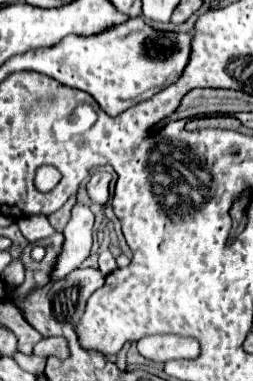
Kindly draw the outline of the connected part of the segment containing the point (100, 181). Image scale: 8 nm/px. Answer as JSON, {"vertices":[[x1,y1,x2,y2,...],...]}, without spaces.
{"vertices":[[96,172,90,178,86,190,88,190,88,198,92,202,96,202,96,204,106,204,108,202,108,184,110,184,110,178,112,176,108,172]]}

